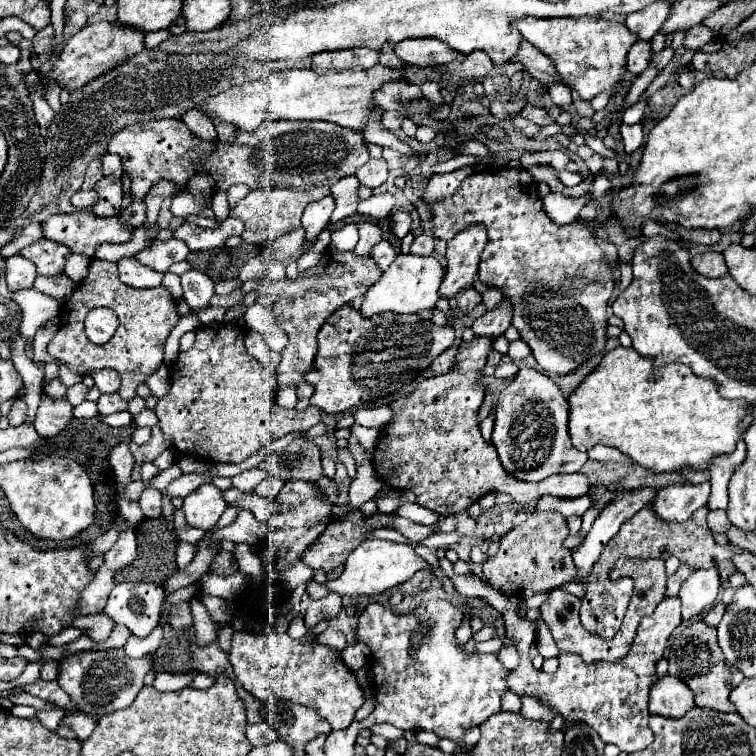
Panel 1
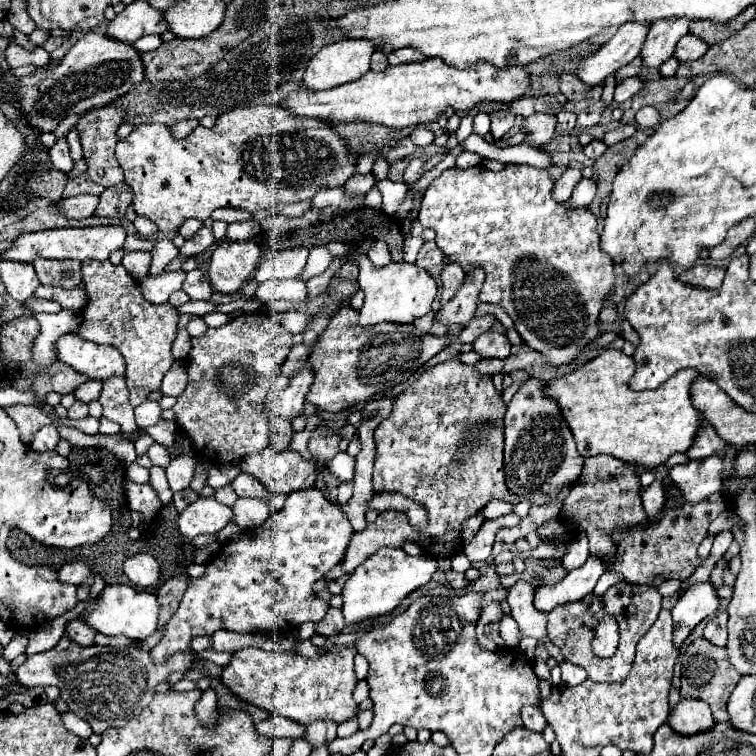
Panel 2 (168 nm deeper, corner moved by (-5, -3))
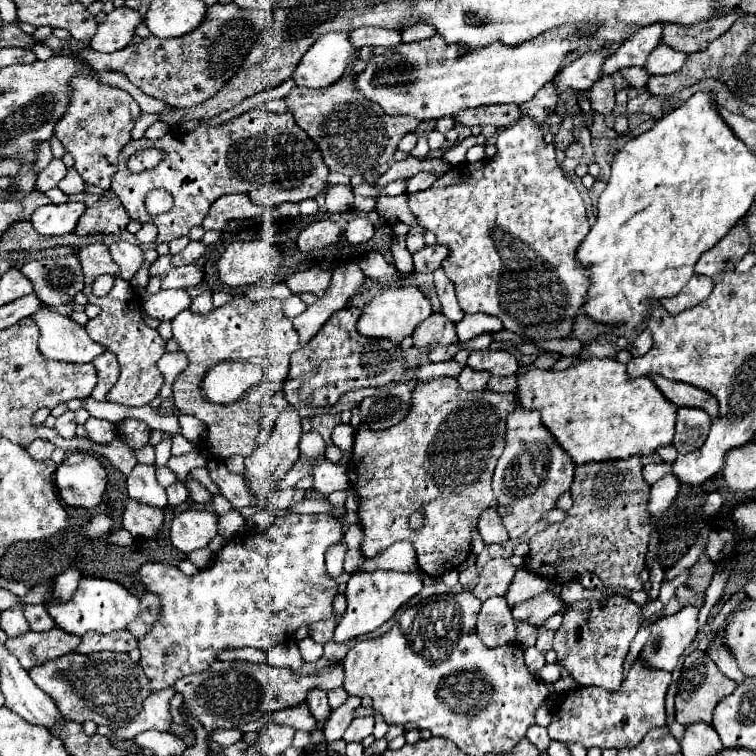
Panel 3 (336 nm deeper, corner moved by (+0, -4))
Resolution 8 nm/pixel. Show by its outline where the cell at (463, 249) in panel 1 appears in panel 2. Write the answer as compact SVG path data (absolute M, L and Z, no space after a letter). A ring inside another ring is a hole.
M471 268L465 274L465 280L457 290L457 294L439 308L437 318L447 324L467 324L475 316L483 280L485 280L485 272L481 272L481 268Z

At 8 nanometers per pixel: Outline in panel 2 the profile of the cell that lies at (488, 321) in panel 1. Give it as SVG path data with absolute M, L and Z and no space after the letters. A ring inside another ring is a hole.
M485 332L473 342L473 350L479 352L483 358L507 358L511 352L511 342L505 332Z

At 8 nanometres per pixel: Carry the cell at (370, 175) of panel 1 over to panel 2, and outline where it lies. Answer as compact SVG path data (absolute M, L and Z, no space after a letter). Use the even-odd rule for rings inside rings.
M371 172L369 174L355 174L345 182L345 192L349 192L349 194L365 194L375 186L375 182L377 180L375 180L375 176Z

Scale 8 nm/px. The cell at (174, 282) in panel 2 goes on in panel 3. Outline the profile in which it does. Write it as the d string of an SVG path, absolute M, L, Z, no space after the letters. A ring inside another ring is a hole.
M186 289L158 291L156 295L144 295L142 299L146 313L158 321L172 321L178 313L192 305L192 297Z

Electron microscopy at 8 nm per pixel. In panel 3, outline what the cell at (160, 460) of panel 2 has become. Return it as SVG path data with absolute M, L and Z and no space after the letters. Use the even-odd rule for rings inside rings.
M156 467L156 473L158 473L158 483L160 483L162 487L170 487L170 485L176 483L176 475L174 475L170 469L166 469L166 467Z

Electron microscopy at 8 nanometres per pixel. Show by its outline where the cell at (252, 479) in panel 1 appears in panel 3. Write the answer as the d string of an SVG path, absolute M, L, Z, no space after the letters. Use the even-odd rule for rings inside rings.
M220 461L210 462L206 467L210 479L220 487L220 493L230 501L230 505L234 509L256 505L256 499L252 497L252 493L248 493L241 474L230 473L224 463Z

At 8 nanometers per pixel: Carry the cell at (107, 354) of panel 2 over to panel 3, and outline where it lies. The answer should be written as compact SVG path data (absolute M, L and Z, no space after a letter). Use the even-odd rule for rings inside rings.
M44 303L32 315L40 329L40 353L48 359L68 363L92 363L106 349L92 341L82 325L66 315L50 311Z

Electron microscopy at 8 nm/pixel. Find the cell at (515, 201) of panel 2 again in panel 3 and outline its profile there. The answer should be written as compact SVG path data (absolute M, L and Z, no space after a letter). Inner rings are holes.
M524 117L514 127L504 129L498 135L496 147L498 147L498 155L494 159L490 159L490 161L478 161L478 163L462 163L462 165L456 165L448 173L444 173L442 177L438 177L432 183L430 189L418 191L418 193L406 193L408 195L408 207L410 207L412 215L418 219L420 227L424 231L432 231L436 235L438 243L448 249L448 257L442 261L442 269L446 271L446 277L454 283L456 297L458 297L460 309L464 313L486 313L486 315L494 315L494 317L498 317L504 323L504 327L508 331L518 333L518 335L524 333L530 339L536 339L536 341L538 339L566 339L572 333L574 317L578 315L580 307L584 305L584 297L586 297L586 291L588 291L588 285L590 285L590 279L588 279L586 269L582 269L580 263L576 261L576 245L590 231L584 201L582 201L578 189L574 187L574 183L564 177L560 165L556 163L554 147L544 143L544 137L540 133L540 127L534 123L534 119Z

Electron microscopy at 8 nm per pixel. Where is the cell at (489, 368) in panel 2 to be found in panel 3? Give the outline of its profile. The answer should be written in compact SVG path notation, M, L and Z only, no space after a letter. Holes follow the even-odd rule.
M466 367L466 369L462 369L462 373L456 381L458 381L460 389L464 389L464 391L482 391L482 389L486 389L488 379L490 379L490 373L476 373Z

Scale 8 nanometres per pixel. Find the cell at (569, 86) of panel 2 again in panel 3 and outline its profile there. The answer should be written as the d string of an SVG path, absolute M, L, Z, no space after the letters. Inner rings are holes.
M602 77L594 83L594 87L590 89L590 103L592 109L604 117L608 117L614 111L614 85L612 85L612 77Z

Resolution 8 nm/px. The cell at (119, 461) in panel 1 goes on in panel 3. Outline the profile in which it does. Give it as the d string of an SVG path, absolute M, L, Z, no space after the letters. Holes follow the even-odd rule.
M128 501L124 511L124 529L128 529L134 537L146 537L152 539L158 529L162 527L164 513L160 509L148 507L138 501Z

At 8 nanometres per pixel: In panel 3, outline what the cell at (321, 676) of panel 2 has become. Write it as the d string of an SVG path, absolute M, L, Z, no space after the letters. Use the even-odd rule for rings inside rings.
M216 661L210 669L198 675L186 675L176 681L174 689L182 695L186 713L200 721L200 725L214 733L216 729L234 729L244 723L252 723L264 713L296 707L306 701L310 689L320 687L324 691L342 687L344 671L342 665L324 667L314 675L300 675L276 665L260 665L248 661Z

